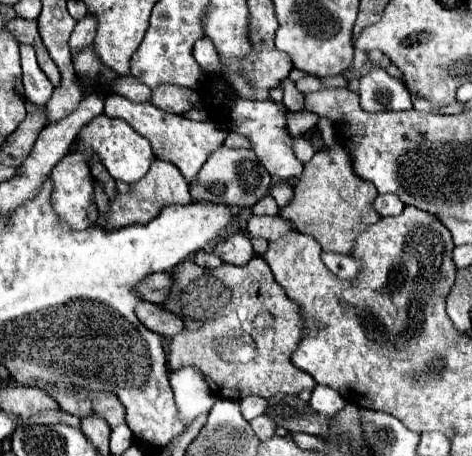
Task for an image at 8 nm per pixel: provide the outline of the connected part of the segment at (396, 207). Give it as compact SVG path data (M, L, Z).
M387 193L387 195L379 195L379 197L375 199L373 207L375 207L375 211L377 211L381 217L399 215L399 213L405 209L405 205L403 205L403 203L397 199L397 195L393 195L393 193Z

